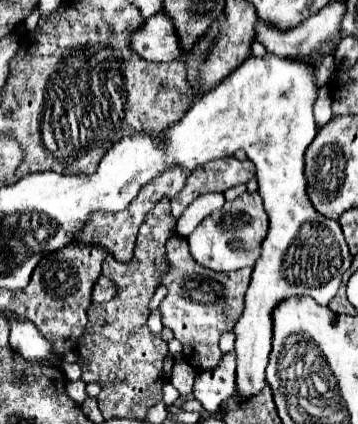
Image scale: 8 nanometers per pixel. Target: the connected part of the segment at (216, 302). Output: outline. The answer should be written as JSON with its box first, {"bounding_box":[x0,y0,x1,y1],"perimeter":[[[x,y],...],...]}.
{"bounding_box":[159,234,251,370],"perimeter":[[[173,234],[167,240],[165,262],[169,266],[169,272],[159,278],[159,284],[167,288],[167,296],[161,300],[159,306],[163,326],[169,328],[183,344],[185,358],[195,370],[211,370],[223,356],[217,346],[221,334],[231,332],[235,322],[239,320],[239,314],[243,312],[243,294],[251,280],[251,268],[243,268],[231,274],[207,270],[191,258],[187,240],[179,234]]]}

